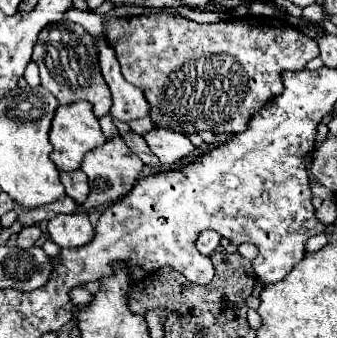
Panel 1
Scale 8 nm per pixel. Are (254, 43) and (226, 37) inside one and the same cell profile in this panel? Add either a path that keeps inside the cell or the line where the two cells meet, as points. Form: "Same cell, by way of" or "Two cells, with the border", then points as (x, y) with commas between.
Same cell, by way of (240, 42)

